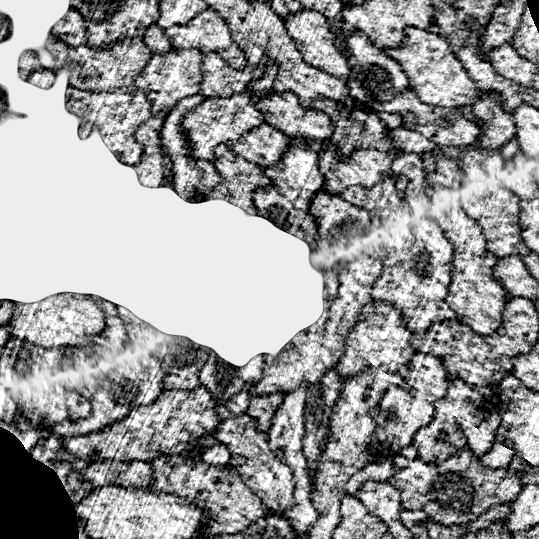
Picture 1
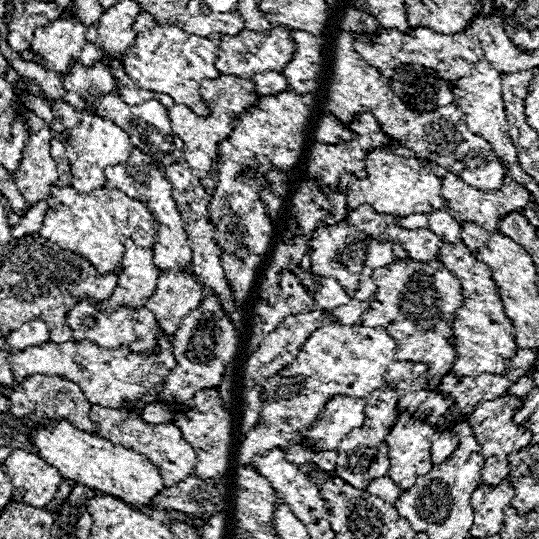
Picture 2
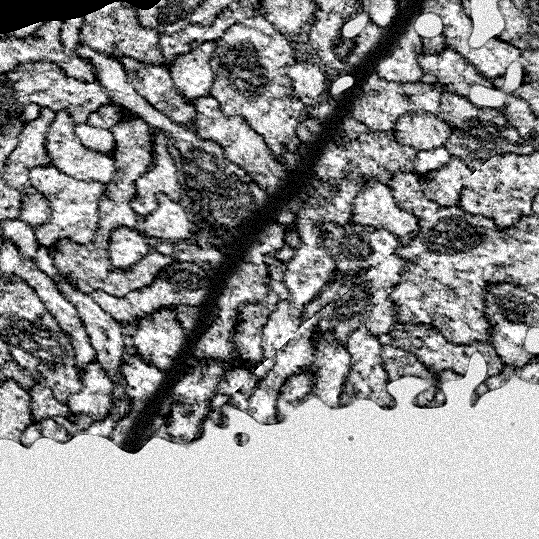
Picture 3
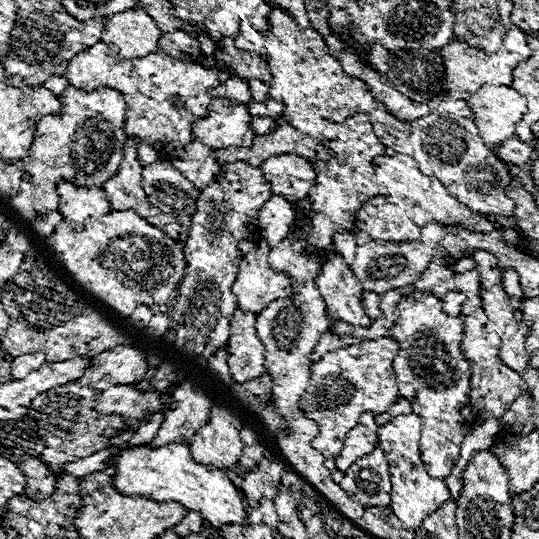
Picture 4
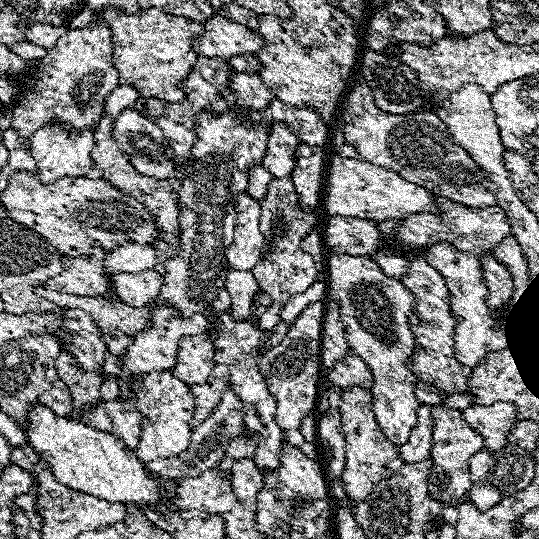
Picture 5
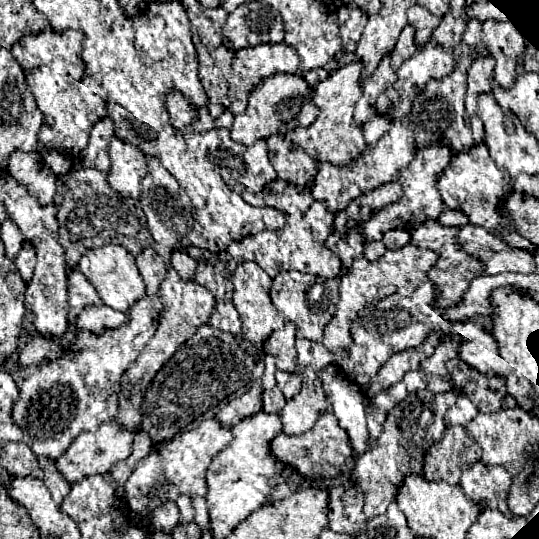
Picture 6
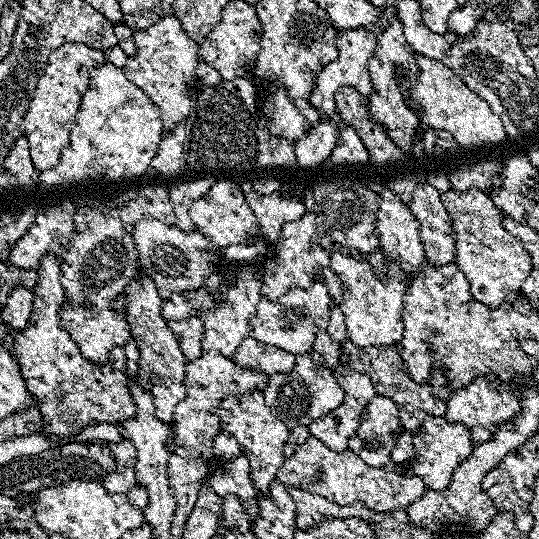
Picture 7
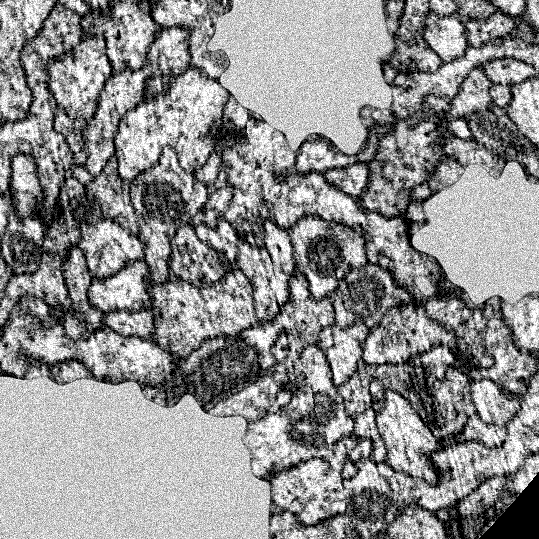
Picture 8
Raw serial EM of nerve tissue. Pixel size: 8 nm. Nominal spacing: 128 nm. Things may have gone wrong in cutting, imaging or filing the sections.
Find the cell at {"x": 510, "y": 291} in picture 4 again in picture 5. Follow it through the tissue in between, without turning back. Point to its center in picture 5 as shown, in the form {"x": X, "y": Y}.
{"x": 499, "y": 280}

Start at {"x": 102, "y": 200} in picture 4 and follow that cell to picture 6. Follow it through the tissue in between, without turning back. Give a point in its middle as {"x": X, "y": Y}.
{"x": 297, "y": 520}

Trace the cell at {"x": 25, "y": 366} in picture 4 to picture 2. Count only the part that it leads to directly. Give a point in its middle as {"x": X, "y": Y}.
{"x": 33, "y": 333}

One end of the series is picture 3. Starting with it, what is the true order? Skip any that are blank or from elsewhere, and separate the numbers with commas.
3, 6, 7, 8, 1, 2, 5, 4

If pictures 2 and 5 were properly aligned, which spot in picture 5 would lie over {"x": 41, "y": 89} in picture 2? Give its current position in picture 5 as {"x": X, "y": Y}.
{"x": 17, "y": 79}

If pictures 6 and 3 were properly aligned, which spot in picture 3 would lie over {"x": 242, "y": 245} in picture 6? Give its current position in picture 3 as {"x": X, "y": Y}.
{"x": 262, "y": 284}

